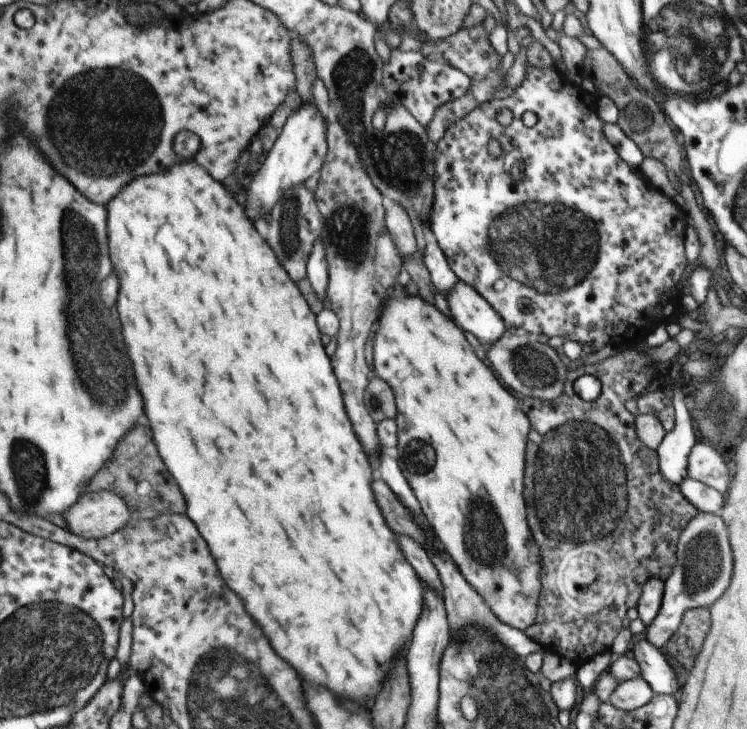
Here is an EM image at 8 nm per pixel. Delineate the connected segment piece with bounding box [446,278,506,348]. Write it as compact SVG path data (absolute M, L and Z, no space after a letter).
M459 278L448 292L446 301L450 318L462 329L474 334L483 348L494 343L506 329L491 305L471 285Z

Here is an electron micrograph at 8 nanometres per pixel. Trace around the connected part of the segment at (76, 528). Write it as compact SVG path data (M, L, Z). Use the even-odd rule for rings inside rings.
M99 491L80 496L63 518L71 533L87 539L104 539L125 528L132 519L131 506L119 494Z

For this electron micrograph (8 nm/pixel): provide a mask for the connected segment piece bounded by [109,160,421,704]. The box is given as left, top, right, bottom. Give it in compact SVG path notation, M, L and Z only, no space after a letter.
M195 160L173 164L173 168L153 176L143 176L125 188L117 200L109 202L109 246L113 252L115 274L121 280L117 310L125 328L125 346L129 348L137 382L141 384L141 392L145 392L145 412L149 412L159 452L189 500L191 520L201 528L205 540L209 540L213 560L219 564L225 584L241 596L245 610L253 620L257 620L257 624L261 624L261 632L269 636L269 644L273 644L277 656L289 662L301 680L325 686L337 696L347 696L363 704L369 688L381 684L391 660L411 638L411 630L421 612L421 584L401 556L391 530L385 526L385 520L373 502L369 462L345 416L341 404L343 398L340 388L337 388L339 381L335 380L329 358L319 342L315 316L273 256L267 242L255 232L251 220L243 214L243 208L233 200L225 186L215 182Z

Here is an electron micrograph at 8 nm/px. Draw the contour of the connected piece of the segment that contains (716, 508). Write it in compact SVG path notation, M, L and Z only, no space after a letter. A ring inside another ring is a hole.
M685 478L677 488L685 500L692 504L699 513L719 515L724 505L722 494L719 494L713 487L705 486L692 478Z

